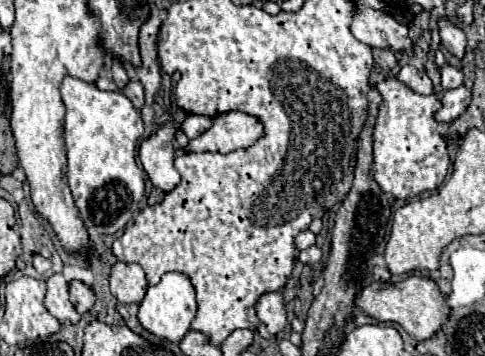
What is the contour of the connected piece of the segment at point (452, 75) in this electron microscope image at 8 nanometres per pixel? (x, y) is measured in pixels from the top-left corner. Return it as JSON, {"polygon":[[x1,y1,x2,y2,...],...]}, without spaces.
{"polygon":[[444,64,440,68,440,76,442,76,442,88,444,90,462,86,462,72,458,68,454,68,452,64]]}

